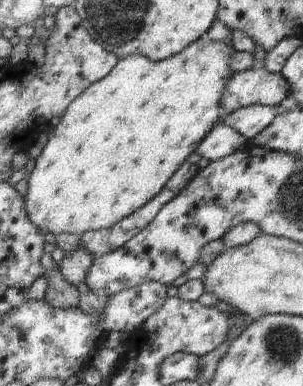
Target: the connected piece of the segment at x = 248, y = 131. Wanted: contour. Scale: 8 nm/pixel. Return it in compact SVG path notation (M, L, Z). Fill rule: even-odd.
M253 104L245 106L223 117L221 123L244 135L250 142L275 119L276 110L271 106Z

